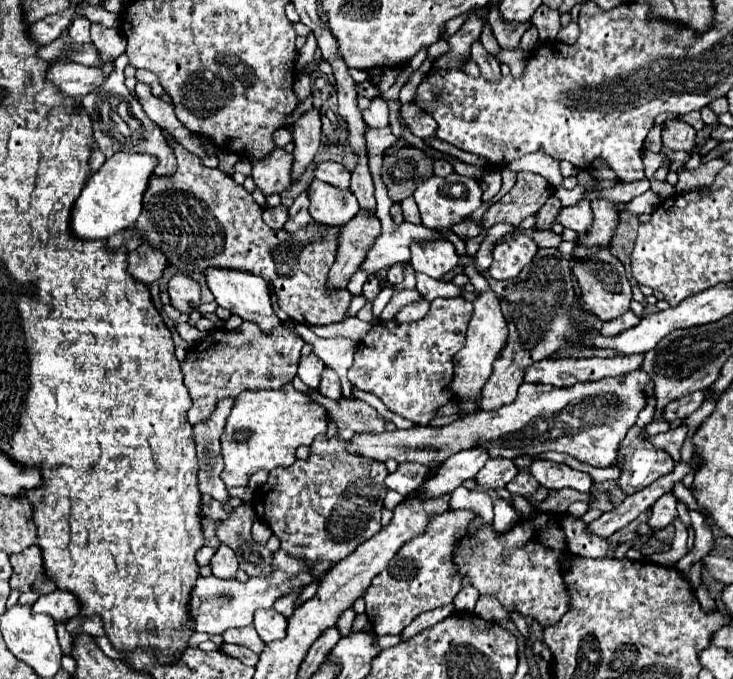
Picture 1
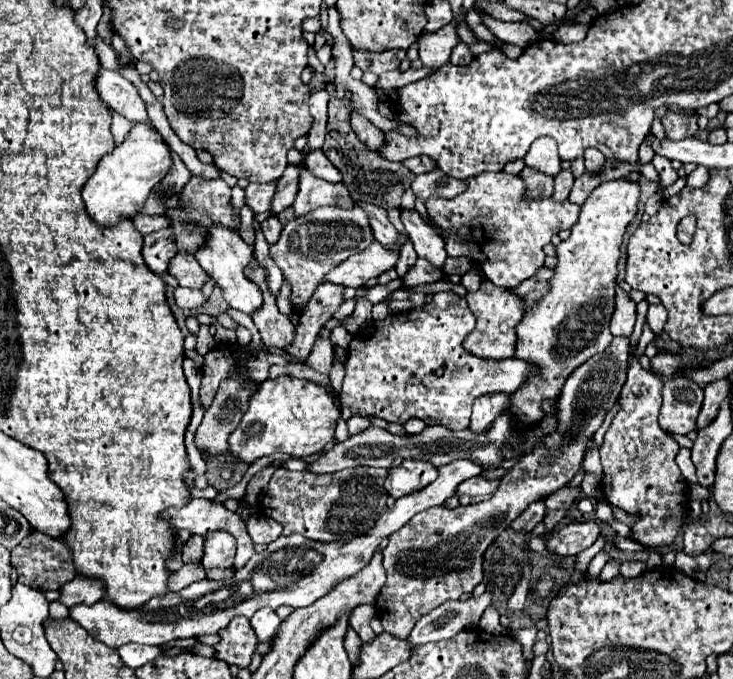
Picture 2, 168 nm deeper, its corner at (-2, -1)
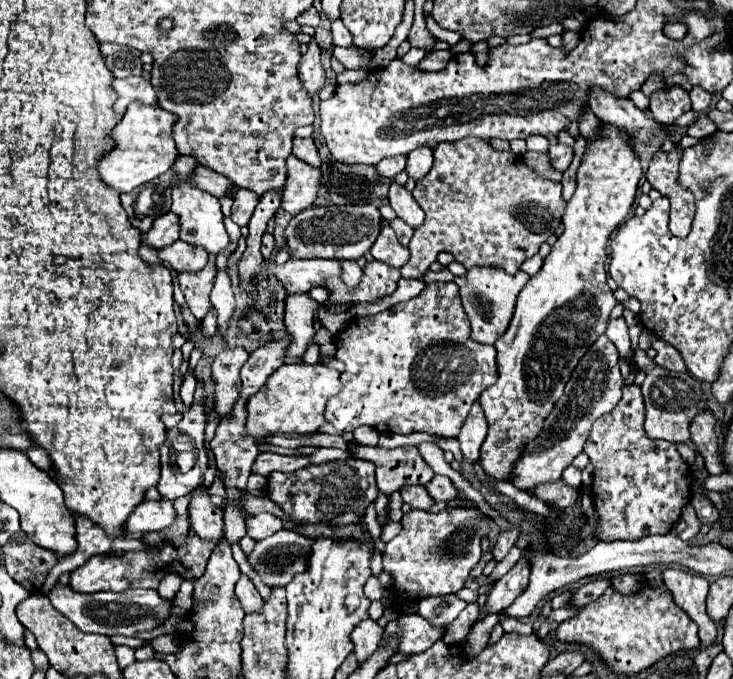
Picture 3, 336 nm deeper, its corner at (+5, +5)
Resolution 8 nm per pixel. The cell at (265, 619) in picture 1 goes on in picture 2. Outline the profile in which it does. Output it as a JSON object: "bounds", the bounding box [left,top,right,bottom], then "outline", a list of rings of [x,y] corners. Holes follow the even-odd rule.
{"bounds":[251,607,281,641],"outline":[[[261,607],[259,611],[255,611],[255,615],[251,617],[251,627],[257,633],[259,641],[267,641],[271,639],[277,629],[281,625],[281,619],[275,615],[275,611],[271,607]]]}

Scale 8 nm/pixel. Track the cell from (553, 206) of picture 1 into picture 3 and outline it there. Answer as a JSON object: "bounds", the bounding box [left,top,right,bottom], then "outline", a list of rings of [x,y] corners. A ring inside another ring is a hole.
{"bounds":[550,145,572,173],"outline":[[[552,145],[550,151],[550,161],[552,161],[552,167],[560,173],[564,173],[572,161],[572,147],[566,147],[566,145]]]}

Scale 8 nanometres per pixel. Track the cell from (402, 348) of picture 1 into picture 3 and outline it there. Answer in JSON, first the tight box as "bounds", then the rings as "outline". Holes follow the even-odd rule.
{"bounds":[320,283,498,437],"outline":[[[430,283],[428,287],[424,287],[424,291],[404,303],[398,303],[386,311],[380,311],[376,315],[368,315],[368,317],[358,317],[352,319],[344,331],[336,337],[336,357],[340,361],[344,361],[346,369],[340,373],[340,381],[342,381],[342,391],[338,395],[334,395],[330,399],[330,405],[326,407],[326,425],[320,427],[322,433],[330,433],[330,435],[342,435],[344,431],[354,431],[360,425],[370,425],[374,429],[378,429],[378,433],[414,433],[414,431],[426,431],[432,435],[440,435],[440,437],[456,437],[460,431],[460,425],[464,421],[464,417],[468,415],[472,403],[480,397],[480,393],[488,387],[494,385],[498,379],[498,363],[496,363],[496,349],[494,347],[486,347],[482,343],[476,343],[470,339],[470,319],[462,309],[462,301],[458,295],[458,287],[456,283]]]}

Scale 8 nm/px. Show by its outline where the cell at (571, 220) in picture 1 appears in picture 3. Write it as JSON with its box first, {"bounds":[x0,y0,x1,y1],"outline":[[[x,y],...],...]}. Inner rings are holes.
{"bounds":[400,137,566,279],"outline":[[[472,137],[452,145],[438,145],[434,151],[432,171],[428,177],[416,183],[412,195],[424,209],[426,221],[420,229],[414,231],[414,237],[408,245],[410,259],[400,269],[404,279],[420,279],[436,261],[440,251],[450,251],[454,259],[466,269],[498,267],[508,275],[516,275],[520,265],[536,255],[538,247],[556,231],[566,209],[566,201],[562,199],[562,185],[558,181],[536,177],[512,151],[496,151],[484,141],[472,141]]]}

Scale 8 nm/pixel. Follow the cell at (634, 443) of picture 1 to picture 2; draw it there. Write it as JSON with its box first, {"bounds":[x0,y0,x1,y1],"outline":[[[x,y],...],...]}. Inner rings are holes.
{"bounds":[601,325,689,547],"outline":[[[649,325],[643,327],[635,359],[631,361],[627,381],[621,391],[621,409],[613,417],[605,441],[601,445],[601,493],[607,503],[627,511],[629,515],[639,515],[643,523],[631,525],[629,539],[641,543],[643,547],[669,547],[689,513],[689,483],[683,479],[675,455],[679,453],[677,441],[659,427],[658,415],[661,407],[661,387],[663,381],[651,375],[639,365],[639,357],[645,355],[645,347],[655,339]]]}

